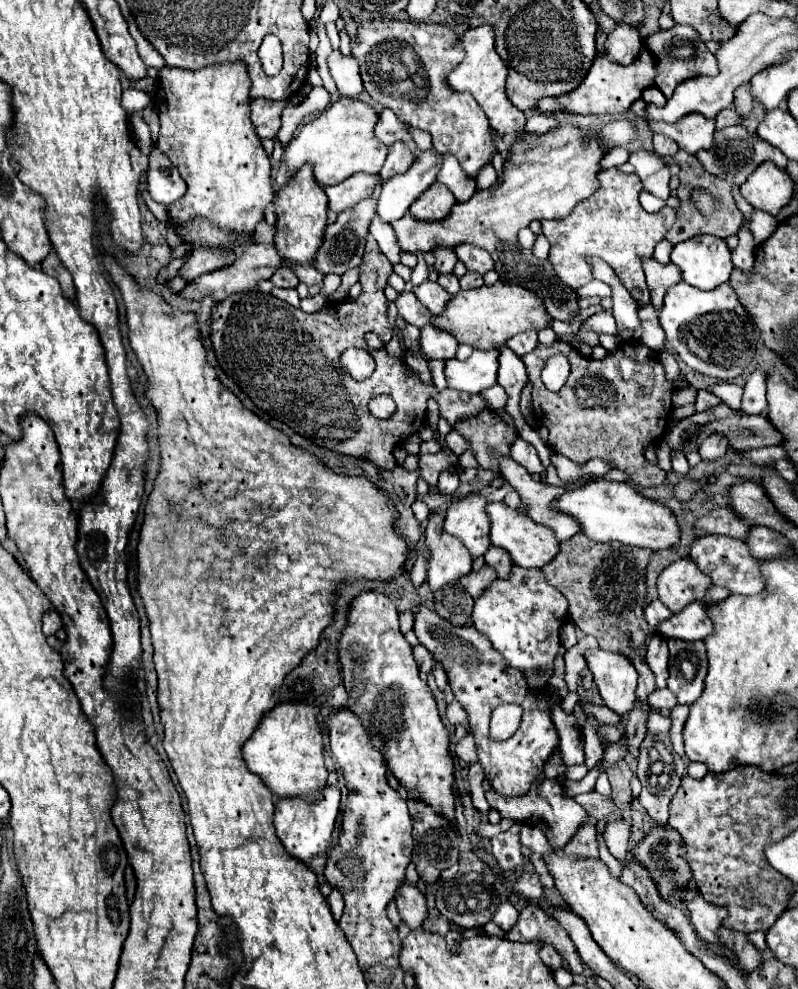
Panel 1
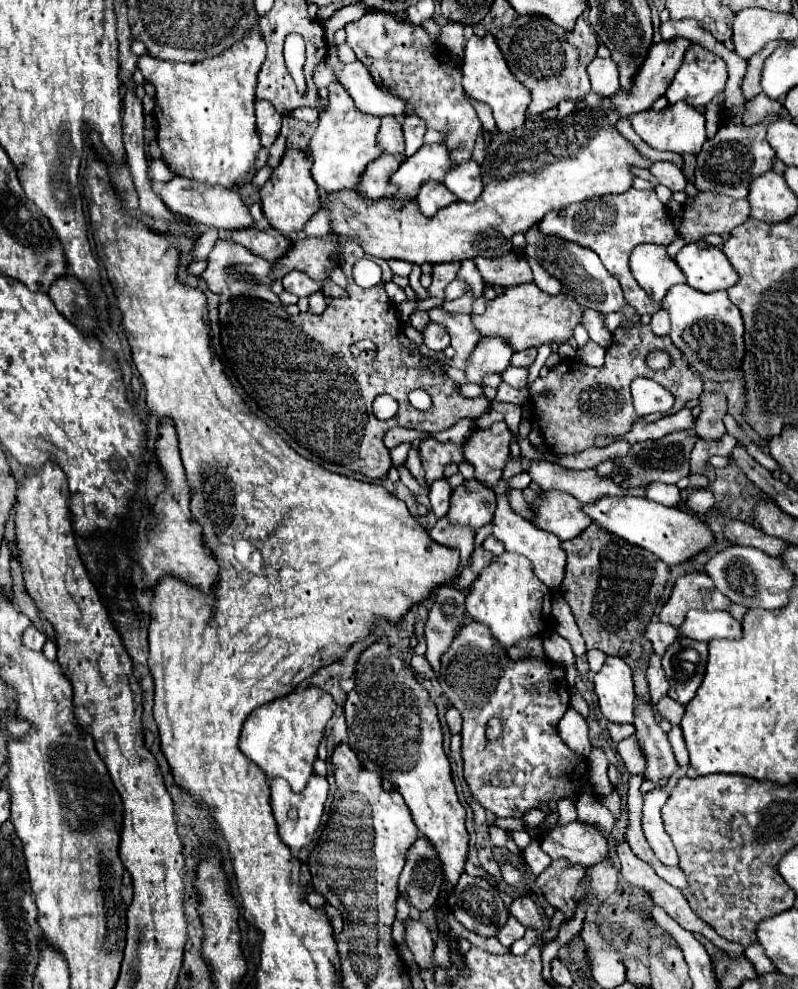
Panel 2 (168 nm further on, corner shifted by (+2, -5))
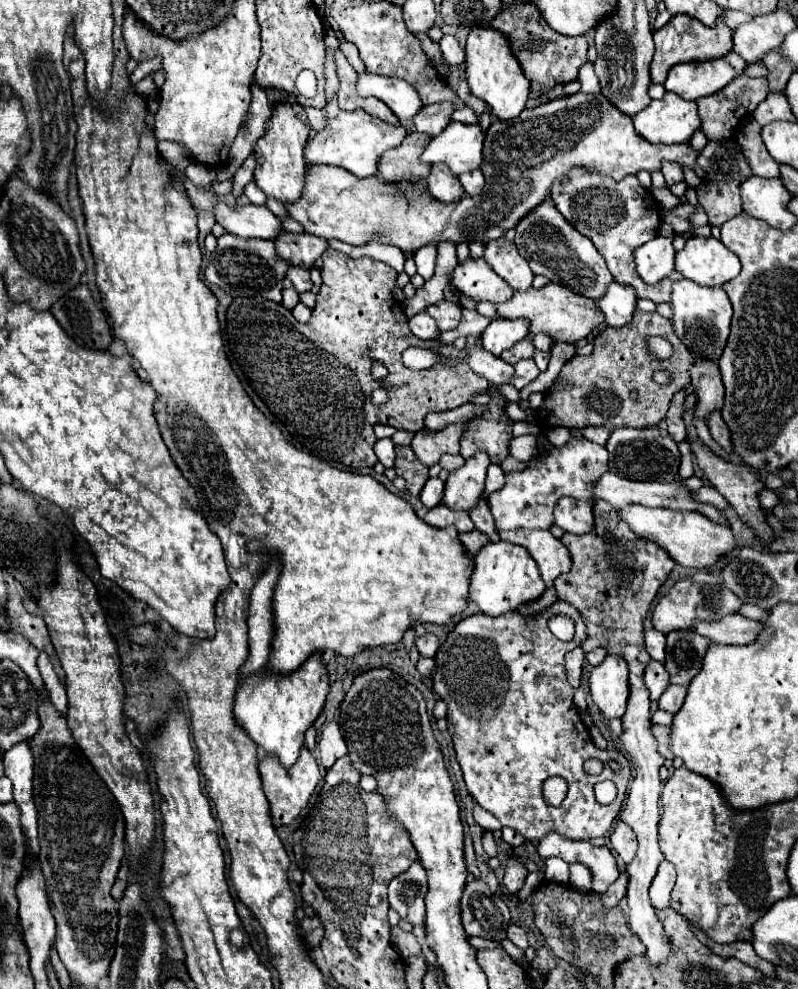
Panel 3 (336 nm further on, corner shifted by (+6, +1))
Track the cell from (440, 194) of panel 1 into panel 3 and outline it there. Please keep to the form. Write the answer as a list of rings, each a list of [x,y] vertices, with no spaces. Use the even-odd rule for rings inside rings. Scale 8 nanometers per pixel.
[[[440,163],[432,165],[430,175],[426,177],[426,183],[428,183],[428,193],[442,203],[454,203],[464,195],[458,179],[450,175],[446,167],[442,167]]]

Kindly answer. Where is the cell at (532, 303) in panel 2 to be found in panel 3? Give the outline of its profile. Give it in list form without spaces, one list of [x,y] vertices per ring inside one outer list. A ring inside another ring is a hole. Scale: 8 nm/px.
[[[548,283],[542,289],[526,289],[526,291],[514,291],[514,295],[506,301],[506,303],[498,303],[496,305],[496,317],[500,319],[528,319],[530,321],[530,335],[536,333],[544,333],[548,337],[552,337],[554,341],[562,341],[562,343],[576,343],[580,339],[584,339],[598,323],[604,321],[604,315],[600,313],[596,301],[574,295],[574,291],[562,287],[562,285],[554,285]]]

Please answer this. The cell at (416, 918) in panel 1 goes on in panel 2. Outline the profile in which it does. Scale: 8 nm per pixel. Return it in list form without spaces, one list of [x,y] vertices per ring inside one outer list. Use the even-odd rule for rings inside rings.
[[[420,921],[406,923],[406,945],[410,947],[414,961],[420,965],[420,969],[424,971],[434,969],[434,963],[432,963],[434,941],[426,925],[422,925]]]

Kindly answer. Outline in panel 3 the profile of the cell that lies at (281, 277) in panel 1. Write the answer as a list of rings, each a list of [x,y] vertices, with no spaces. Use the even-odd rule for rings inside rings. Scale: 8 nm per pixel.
[[[288,267],[286,271],[286,279],[292,281],[294,289],[298,293],[304,293],[304,291],[310,291],[312,289],[312,281],[310,281],[310,273],[306,267]]]

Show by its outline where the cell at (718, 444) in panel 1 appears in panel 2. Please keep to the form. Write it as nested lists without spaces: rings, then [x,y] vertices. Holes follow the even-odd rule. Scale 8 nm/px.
[[[702,391],[698,397],[698,407],[702,409],[696,417],[696,433],[700,439],[720,439],[726,429],[722,417],[726,415],[728,403],[720,391]]]

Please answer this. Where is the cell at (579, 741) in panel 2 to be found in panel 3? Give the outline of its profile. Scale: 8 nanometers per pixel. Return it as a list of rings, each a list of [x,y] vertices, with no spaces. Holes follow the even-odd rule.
[[[582,647],[572,649],[570,653],[566,653],[566,677],[572,689],[580,687],[580,675],[582,675],[582,663],[584,663],[584,651]]]

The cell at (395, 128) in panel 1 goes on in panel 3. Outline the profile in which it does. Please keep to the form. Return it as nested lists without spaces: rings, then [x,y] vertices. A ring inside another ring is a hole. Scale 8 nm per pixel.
[[[450,103],[424,105],[412,121],[414,121],[416,131],[434,137],[434,135],[438,135],[438,131],[442,131],[448,125],[448,117],[452,115],[452,111],[454,109],[450,107]]]

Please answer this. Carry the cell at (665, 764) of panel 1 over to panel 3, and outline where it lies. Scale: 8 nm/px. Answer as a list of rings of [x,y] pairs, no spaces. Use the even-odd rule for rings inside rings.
[[[664,859],[660,863],[658,873],[656,873],[652,887],[650,887],[650,903],[656,911],[670,907],[670,893],[674,889],[674,883],[676,883],[676,871],[674,871],[672,863]]]

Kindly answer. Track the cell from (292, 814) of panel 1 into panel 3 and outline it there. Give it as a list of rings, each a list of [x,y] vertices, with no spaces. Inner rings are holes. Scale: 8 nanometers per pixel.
[[[304,747],[302,755],[298,757],[298,763],[294,763],[294,767],[290,767],[290,771],[286,771],[276,759],[274,755],[266,755],[260,761],[260,775],[262,775],[262,785],[264,785],[264,793],[270,801],[270,813],[276,825],[290,825],[294,823],[294,819],[300,815],[302,807],[308,805],[308,799],[312,795],[312,791],[316,789],[318,781],[320,781],[320,771],[316,765],[316,759],[312,757],[312,753]]]

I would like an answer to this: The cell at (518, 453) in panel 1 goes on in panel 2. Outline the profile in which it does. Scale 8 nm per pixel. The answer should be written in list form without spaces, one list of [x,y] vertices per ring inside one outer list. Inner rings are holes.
[[[538,459],[530,463],[528,475],[542,489],[558,489],[574,495],[582,503],[594,503],[608,495],[632,495],[644,497],[644,489],[624,489],[612,481],[612,477],[600,477],[594,469],[570,471],[546,459]]]

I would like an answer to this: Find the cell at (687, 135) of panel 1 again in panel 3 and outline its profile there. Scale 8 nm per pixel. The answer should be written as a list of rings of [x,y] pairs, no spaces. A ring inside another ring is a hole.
[[[676,93],[652,101],[634,117],[634,129],[650,143],[688,143],[700,129],[700,117],[694,101],[686,101]]]

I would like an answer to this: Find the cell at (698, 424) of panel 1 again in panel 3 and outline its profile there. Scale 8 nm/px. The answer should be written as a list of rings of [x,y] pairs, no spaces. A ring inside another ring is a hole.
[[[642,427],[642,429],[614,429],[606,449],[610,453],[610,471],[618,477],[628,477],[636,481],[660,481],[668,483],[678,477],[678,465],[680,465],[680,451],[676,441],[666,429],[654,427]]]

